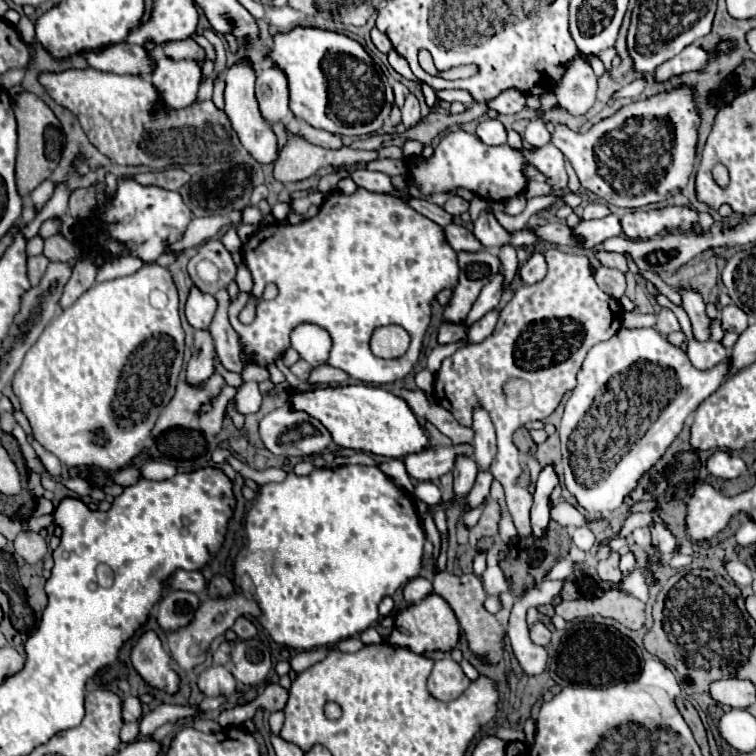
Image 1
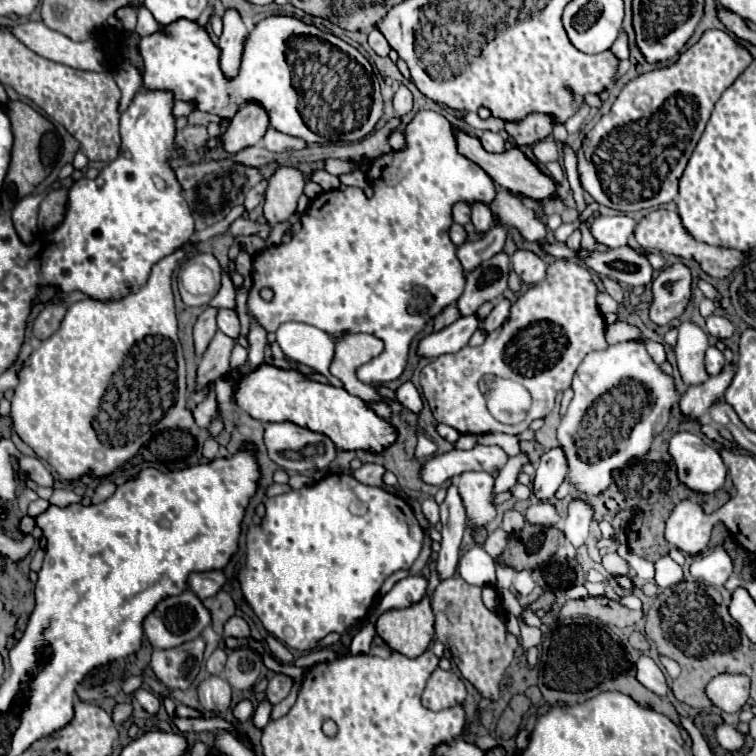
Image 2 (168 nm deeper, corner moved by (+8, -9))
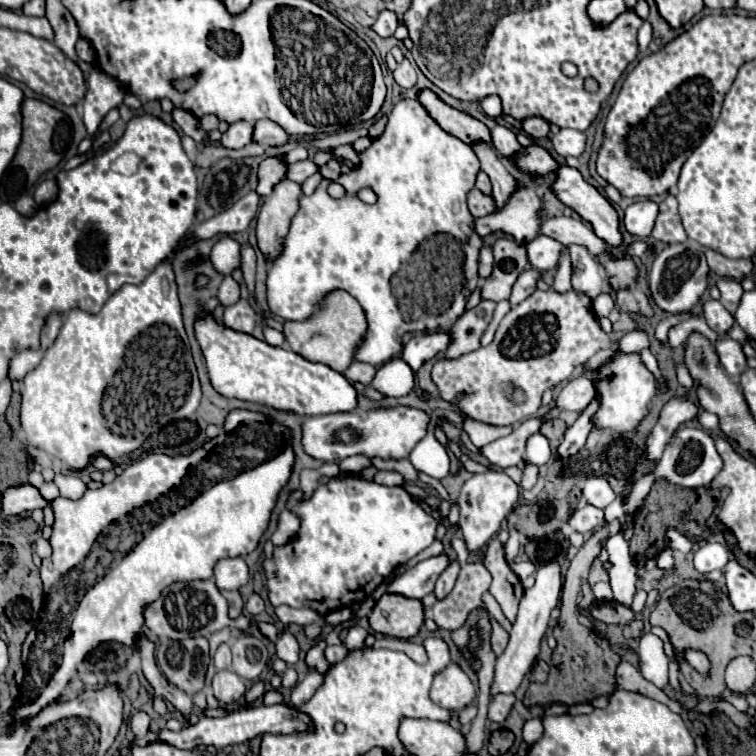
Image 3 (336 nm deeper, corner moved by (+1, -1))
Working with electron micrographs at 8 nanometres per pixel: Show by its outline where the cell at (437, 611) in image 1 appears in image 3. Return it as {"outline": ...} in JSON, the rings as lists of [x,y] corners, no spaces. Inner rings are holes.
{"outline":[[[385,594],[375,604],[369,614],[369,624],[375,632],[395,636],[395,638],[413,638],[419,634],[425,622],[425,608],[419,600],[411,600],[399,594]]]}

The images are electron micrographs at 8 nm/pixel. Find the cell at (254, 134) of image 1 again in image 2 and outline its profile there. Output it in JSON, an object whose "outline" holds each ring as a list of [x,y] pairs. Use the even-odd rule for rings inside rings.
{"outline":[[[228,8],[222,16],[222,22],[224,22],[224,30],[222,36],[218,38],[218,46],[222,48],[220,64],[226,76],[234,76],[234,72],[238,72],[238,64],[242,56],[242,40],[246,40],[248,28],[236,8]]]}

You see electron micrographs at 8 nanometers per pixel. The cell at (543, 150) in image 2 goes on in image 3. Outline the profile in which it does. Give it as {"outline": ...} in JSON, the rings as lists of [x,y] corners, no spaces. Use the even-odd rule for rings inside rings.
{"outline":[[[563,128],[553,134],[551,142],[559,156],[579,156],[585,150],[585,134],[571,128]]]}

